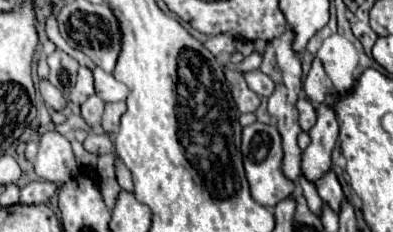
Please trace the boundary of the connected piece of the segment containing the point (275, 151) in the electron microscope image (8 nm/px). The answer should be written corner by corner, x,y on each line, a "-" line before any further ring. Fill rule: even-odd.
259,121
243,127
241,153
243,153
245,175
247,175
247,181
249,181
249,191
251,191
251,197
257,203
261,203
265,207
275,207
281,199
285,199
285,195
293,193
295,185
289,183
289,179
285,179
285,175
281,175
283,147
281,147
281,135
279,135
277,127
265,125
265,123
259,123

